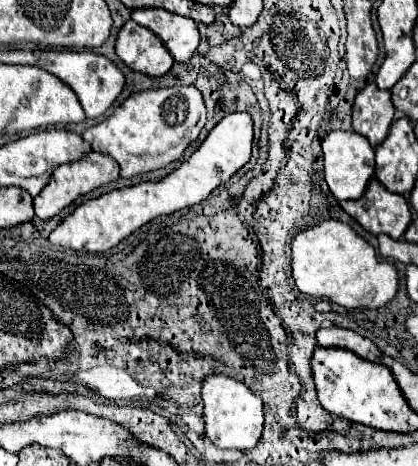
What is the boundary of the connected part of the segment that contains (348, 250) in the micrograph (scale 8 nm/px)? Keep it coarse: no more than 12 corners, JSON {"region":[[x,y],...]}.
{"region":[[347,223],[291,241],[301,293],[349,309],[387,305],[393,263]]}

